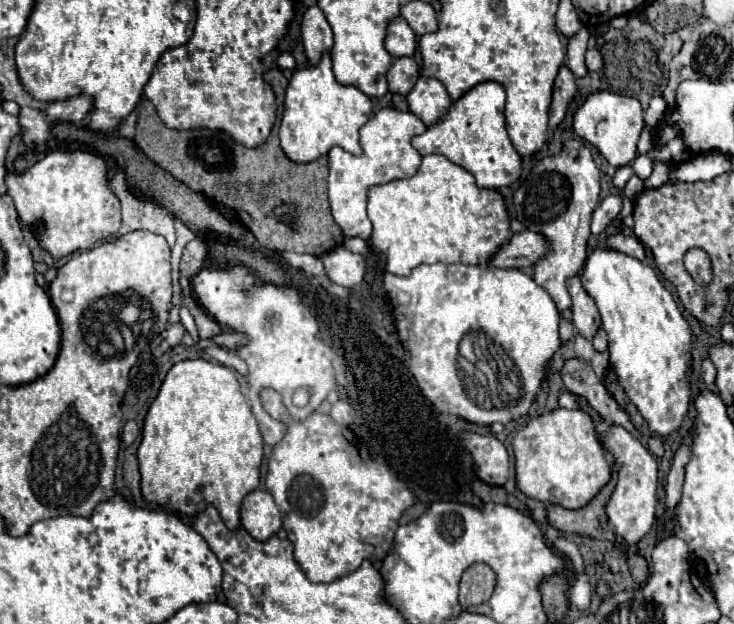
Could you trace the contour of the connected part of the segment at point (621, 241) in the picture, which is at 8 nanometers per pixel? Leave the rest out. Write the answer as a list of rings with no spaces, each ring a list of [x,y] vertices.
[[[614,234],[614,236],[606,236],[602,240],[602,244],[606,246],[616,246],[616,250],[624,250],[626,254],[632,254],[638,260],[644,260],[644,252],[646,246],[636,238],[636,236],[624,236],[624,234]]]

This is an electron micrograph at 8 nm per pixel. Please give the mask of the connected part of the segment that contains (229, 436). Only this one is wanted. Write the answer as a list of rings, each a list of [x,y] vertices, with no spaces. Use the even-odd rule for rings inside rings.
[[[194,358],[182,360],[168,370],[158,396],[146,414],[142,442],[138,448],[142,494],[148,502],[170,506],[170,512],[186,514],[188,518],[202,512],[206,504],[214,504],[226,526],[234,530],[240,526],[242,498],[260,484],[262,456],[264,442],[258,430],[258,422],[250,410],[250,404],[240,392],[240,384],[232,368],[216,360]]]

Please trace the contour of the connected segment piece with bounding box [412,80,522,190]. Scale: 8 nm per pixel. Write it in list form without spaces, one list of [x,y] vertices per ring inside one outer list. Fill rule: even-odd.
[[[480,82],[464,96],[452,102],[452,106],[436,120],[436,124],[428,126],[424,134],[412,138],[412,146],[426,154],[442,154],[450,162],[468,170],[480,188],[502,188],[510,186],[522,172],[522,158],[514,150],[506,124],[504,124],[504,86],[498,82]]]

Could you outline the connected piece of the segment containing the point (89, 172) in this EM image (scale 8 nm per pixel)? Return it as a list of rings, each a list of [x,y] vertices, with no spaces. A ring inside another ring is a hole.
[[[52,150],[22,174],[6,170],[6,192],[12,196],[20,222],[24,226],[34,230],[36,222],[40,224],[40,228],[36,230],[36,240],[40,248],[54,258],[66,258],[78,250],[88,250],[92,244],[116,234],[120,228],[120,200],[108,184],[108,166],[104,158],[94,152]]]

